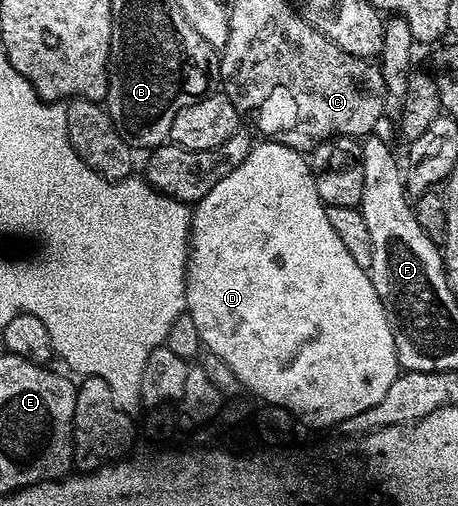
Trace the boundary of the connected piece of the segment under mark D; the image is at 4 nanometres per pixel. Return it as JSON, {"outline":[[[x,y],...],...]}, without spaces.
{"outline":[[[272,139],[262,140],[254,144],[252,151],[207,195],[203,195],[201,201],[196,202],[191,209],[191,220],[187,234],[187,260],[184,262],[185,271],[185,296],[183,298],[184,308],[195,319],[195,327],[199,330],[202,346],[208,352],[219,355],[239,375],[242,386],[250,389],[257,397],[262,397],[262,402],[271,405],[281,405],[288,409],[298,422],[309,425],[318,425],[325,429],[328,425],[340,426],[342,421],[351,419],[351,415],[359,415],[367,411],[367,407],[375,407],[383,395],[387,395],[387,387],[395,383],[399,366],[397,363],[397,352],[395,351],[395,339],[389,326],[389,316],[385,313],[383,303],[373,286],[373,280],[355,259],[351,259],[347,247],[343,247],[342,240],[335,233],[335,227],[331,227],[329,211],[322,201],[317,190],[317,178],[314,170],[309,170],[305,162],[306,154],[299,149],[292,149],[283,143]]]}

